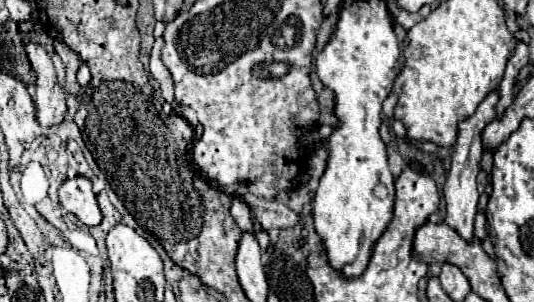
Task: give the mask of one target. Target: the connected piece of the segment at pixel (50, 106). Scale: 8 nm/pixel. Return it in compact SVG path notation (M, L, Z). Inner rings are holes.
M27 44L25 46L31 68L37 76L35 80L35 120L41 126L51 126L63 120L65 116L65 92L63 88L57 84L57 76L55 76L55 68L51 58L47 56L47 52L43 50L43 46L39 44Z

